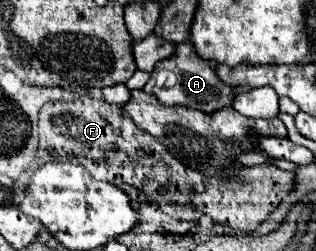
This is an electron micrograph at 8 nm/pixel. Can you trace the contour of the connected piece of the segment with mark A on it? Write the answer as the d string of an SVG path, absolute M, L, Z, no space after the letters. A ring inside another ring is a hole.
M188 44L176 46L176 58L168 58L168 60L160 62L160 66L156 66L156 70L152 74L152 80L142 90L146 94L156 96L166 106L186 106L186 108L196 108L196 110L202 110L202 112L216 112L218 108L226 108L234 102L234 88L224 84L218 78L212 64L208 60L196 56L192 46L188 46ZM160 70L170 70L170 72L176 74L176 84L172 88L156 86L156 72L160 72Z

